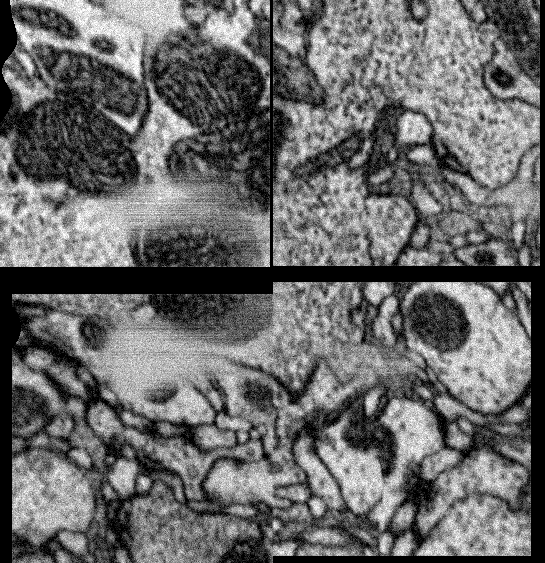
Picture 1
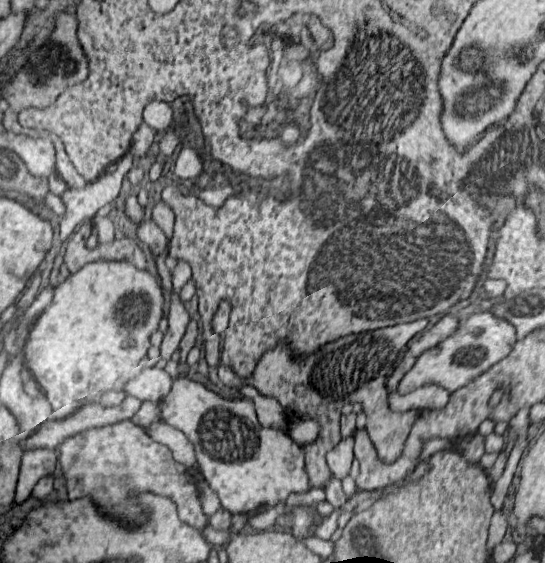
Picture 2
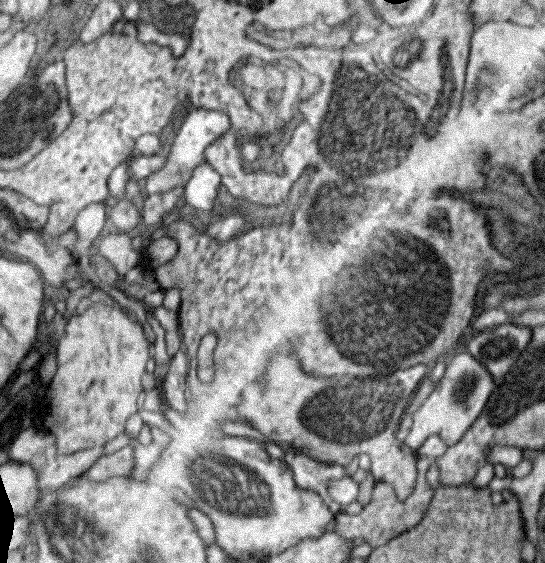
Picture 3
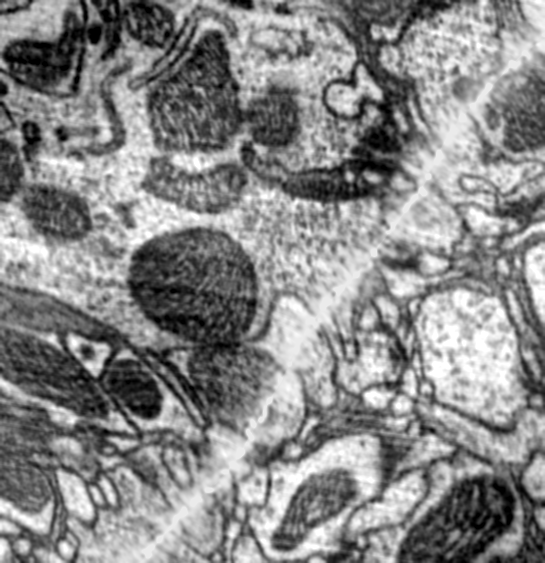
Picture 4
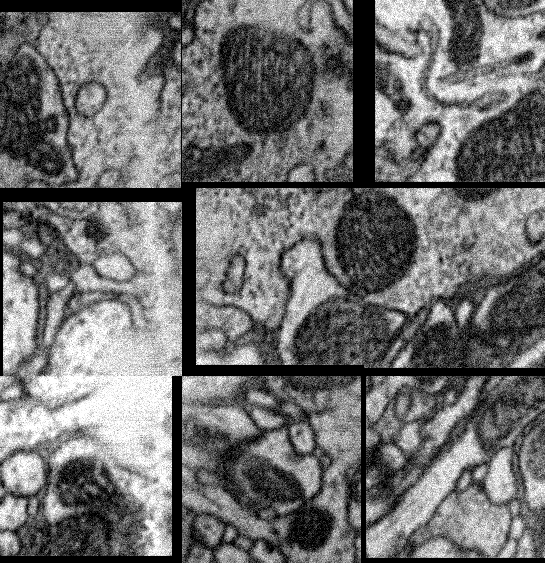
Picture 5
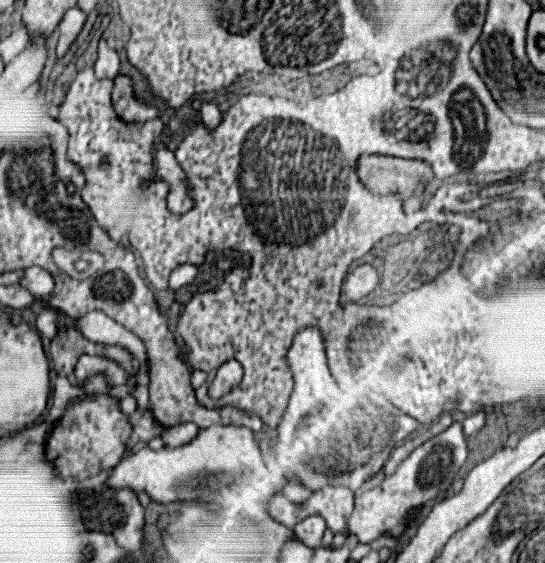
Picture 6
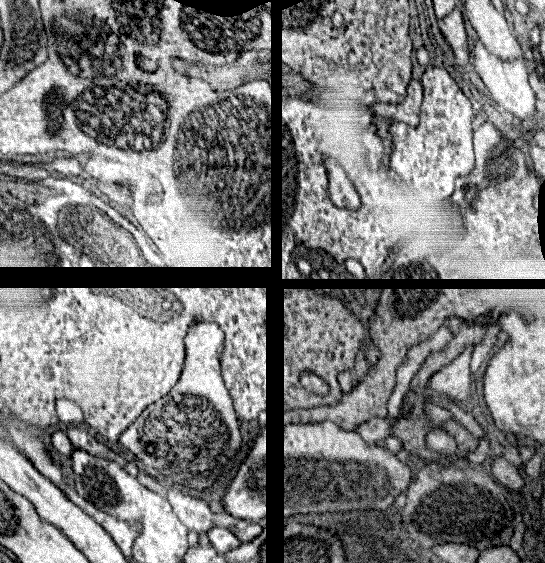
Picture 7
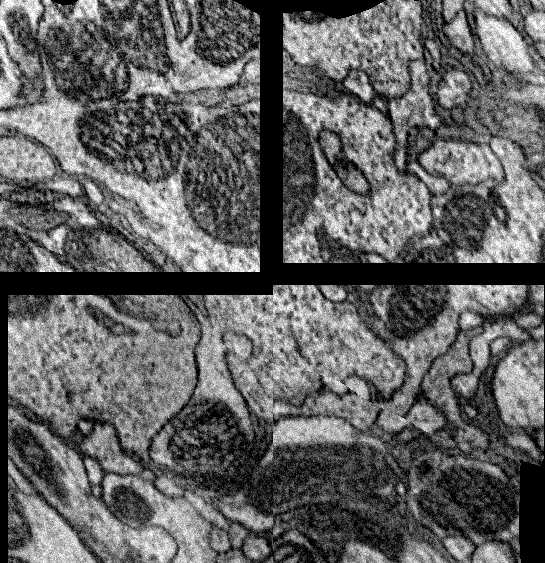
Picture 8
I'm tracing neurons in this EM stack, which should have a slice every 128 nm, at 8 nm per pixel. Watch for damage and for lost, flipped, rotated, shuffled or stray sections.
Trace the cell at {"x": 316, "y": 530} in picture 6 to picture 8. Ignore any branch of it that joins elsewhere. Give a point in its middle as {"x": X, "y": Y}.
{"x": 256, "y": 548}

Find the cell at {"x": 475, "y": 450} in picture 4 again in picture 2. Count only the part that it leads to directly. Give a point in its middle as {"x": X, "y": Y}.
{"x": 34, "y": 414}

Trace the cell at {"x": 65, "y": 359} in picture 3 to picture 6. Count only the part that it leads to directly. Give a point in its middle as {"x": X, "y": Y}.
{"x": 92, "y": 438}

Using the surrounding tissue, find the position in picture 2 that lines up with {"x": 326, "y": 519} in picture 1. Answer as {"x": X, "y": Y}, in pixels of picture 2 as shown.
{"x": 273, "y": 515}

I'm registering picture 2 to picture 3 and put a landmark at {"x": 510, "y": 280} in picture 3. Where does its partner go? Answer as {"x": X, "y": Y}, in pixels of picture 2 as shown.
{"x": 528, "y": 257}

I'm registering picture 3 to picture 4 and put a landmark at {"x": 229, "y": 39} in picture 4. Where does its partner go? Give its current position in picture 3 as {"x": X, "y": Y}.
{"x": 333, "y": 79}

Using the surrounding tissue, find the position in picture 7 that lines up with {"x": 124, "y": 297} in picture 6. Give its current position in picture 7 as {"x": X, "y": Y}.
{"x": 413, "y": 297}

